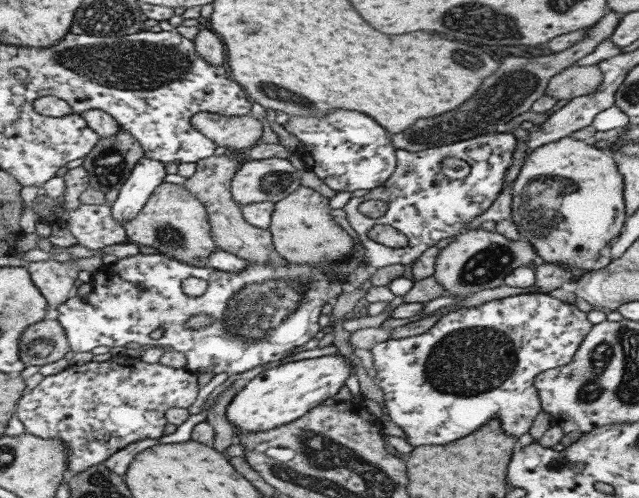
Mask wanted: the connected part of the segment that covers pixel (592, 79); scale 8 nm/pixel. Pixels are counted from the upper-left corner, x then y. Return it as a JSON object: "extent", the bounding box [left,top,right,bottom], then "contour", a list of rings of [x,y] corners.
{"extent":[542,65,601,101],"contour":[[[597,65],[569,66],[548,81],[542,94],[552,96],[557,101],[572,100],[592,93],[601,81],[601,72]]]}

